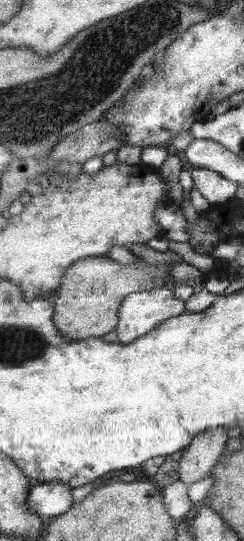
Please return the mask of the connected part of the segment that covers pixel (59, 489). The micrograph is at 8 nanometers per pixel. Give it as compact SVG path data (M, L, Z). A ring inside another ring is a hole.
M42 482L32 487L29 506L43 519L50 520L62 515L73 503L69 486L57 482Z

